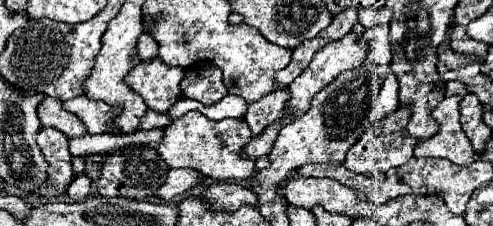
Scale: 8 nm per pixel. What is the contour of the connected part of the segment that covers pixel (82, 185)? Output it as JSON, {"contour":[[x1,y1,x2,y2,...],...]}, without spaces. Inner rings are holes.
{"contour":[[80,174,80,176,68,186,66,194,68,194,70,200,82,202,82,200,88,198,88,194,90,194,90,178,88,178,86,174]]}

